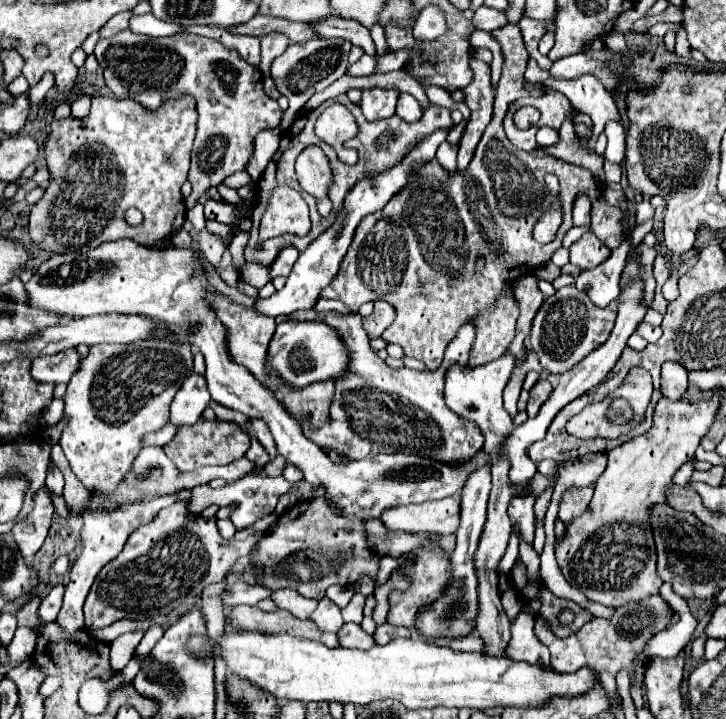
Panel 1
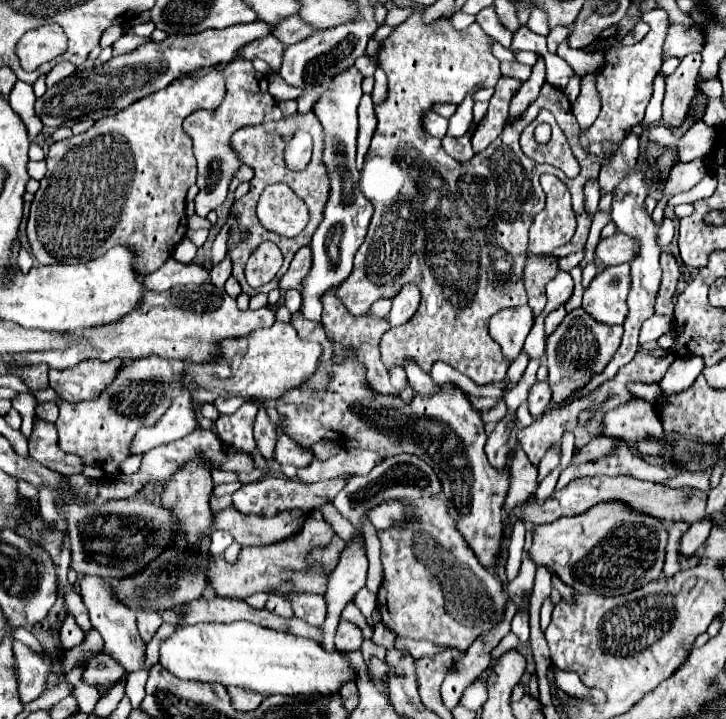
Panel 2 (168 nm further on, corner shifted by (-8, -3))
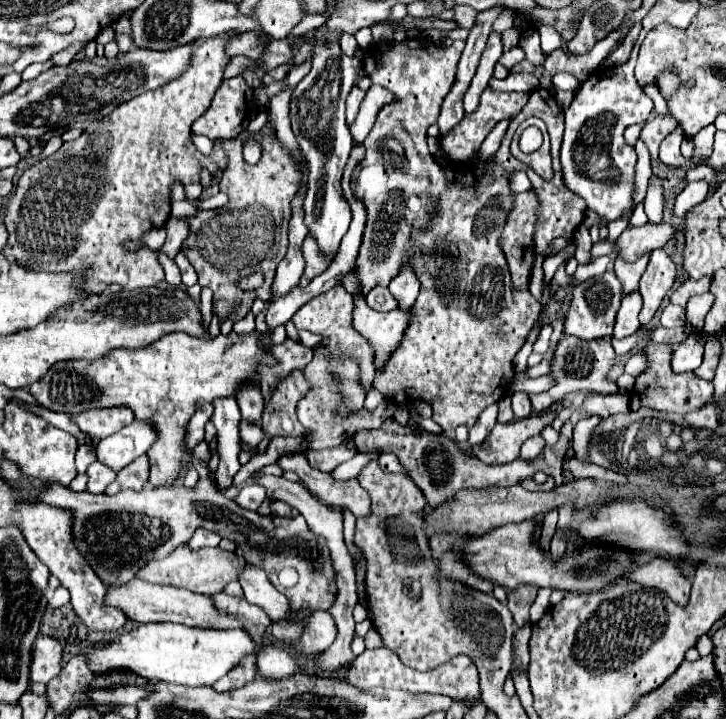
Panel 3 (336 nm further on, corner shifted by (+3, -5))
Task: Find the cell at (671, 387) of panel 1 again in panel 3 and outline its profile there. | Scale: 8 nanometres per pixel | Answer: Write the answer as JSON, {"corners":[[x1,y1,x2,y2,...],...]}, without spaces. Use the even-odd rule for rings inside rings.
{"corners":[[689,334,689,338,675,346,673,352,673,370,675,372,691,372,697,370,703,362,703,344,701,334]]}

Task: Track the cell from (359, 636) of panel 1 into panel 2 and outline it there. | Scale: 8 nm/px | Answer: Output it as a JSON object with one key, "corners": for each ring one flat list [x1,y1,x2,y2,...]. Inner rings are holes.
{"corners":[[340,620,336,632,336,648,340,648,342,652,352,652,352,650,360,650,362,642,364,642,362,630,348,620]]}

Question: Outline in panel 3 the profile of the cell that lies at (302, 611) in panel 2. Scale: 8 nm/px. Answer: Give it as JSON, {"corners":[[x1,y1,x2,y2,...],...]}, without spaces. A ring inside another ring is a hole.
{"corners":[[245,566,239,570,239,584,243,586,245,600,249,604,257,604,263,608,273,622,285,618,289,614,289,602,287,598,273,588,269,578,265,578,265,572,257,566]]}

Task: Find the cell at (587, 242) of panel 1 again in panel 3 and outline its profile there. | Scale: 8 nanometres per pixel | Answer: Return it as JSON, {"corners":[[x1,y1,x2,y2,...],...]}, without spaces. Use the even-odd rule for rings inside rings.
{"corners":[[647,222,637,228,627,228,617,238,619,256,625,258,627,262,633,262,655,248,663,248,675,236,675,232,677,230,673,228,673,224,667,222,659,222,659,224]]}

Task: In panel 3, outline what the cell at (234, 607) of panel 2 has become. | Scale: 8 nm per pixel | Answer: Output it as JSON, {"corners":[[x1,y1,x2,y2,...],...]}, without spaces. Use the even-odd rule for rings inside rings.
{"corners":[[133,578,127,584,107,584,105,586,105,604,119,608,129,620,147,624,147,622,175,622,185,626,199,628,239,628,241,622,237,618,227,618,217,614,217,608,211,604,211,596,193,594,189,590,173,588,173,586,157,586,149,584,141,578]]}

